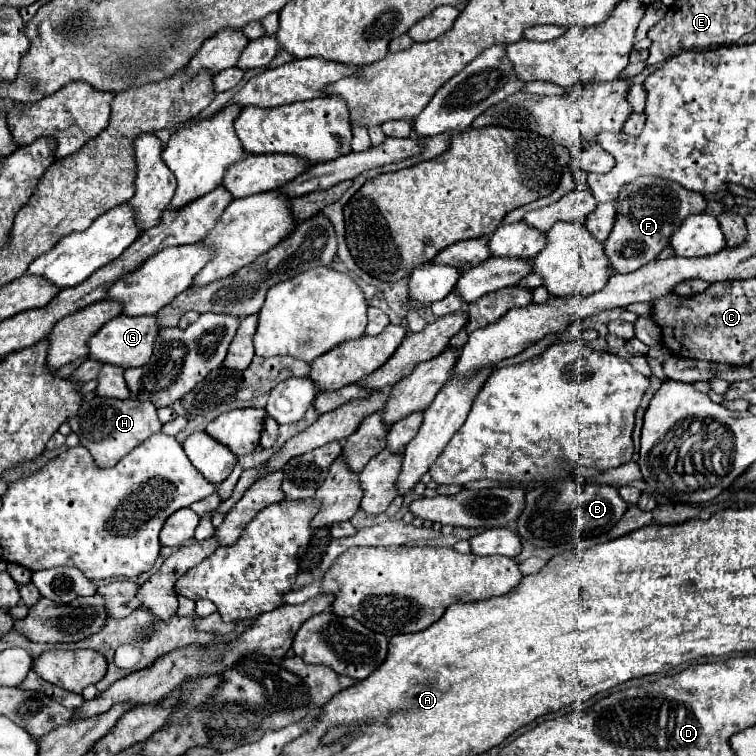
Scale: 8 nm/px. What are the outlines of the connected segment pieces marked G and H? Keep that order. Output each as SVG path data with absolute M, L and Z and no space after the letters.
M117 315L109 323L105 323L87 343L89 347L89 359L95 359L99 363L117 365L123 369L129 367L141 367L149 361L153 353L153 343L159 333L159 327L155 325L155 317L123 317Z
M95 397L79 407L79 413L69 421L71 431L79 435L81 445L89 449L95 463L99 467L113 467L119 459L131 453L137 445L141 445L153 433L159 433L163 423L157 417L157 407L151 401L135 401L135 399L103 399Z

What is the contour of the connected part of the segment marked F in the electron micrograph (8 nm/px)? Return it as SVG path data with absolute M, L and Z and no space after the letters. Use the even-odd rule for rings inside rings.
M637 177L629 181L619 197L615 199L615 225L603 243L605 255L611 263L611 271L617 273L631 273L639 267L657 259L657 255L669 245L671 235L679 229L679 225L693 213L703 213L707 201L701 193L691 193L683 189L683 185L675 181L667 181L663 177Z

